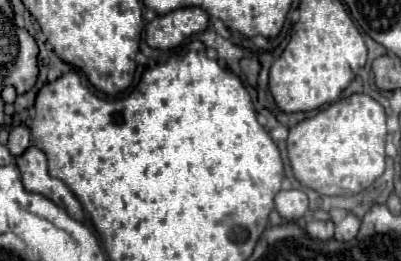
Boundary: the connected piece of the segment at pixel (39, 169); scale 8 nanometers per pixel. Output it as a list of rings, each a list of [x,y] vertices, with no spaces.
[[[30,147],[22,157],[16,159],[16,165],[22,173],[22,183],[28,193],[40,193],[48,197],[52,203],[56,203],[58,207],[62,207],[72,219],[80,223],[86,221],[84,209],[80,201],[72,195],[72,191],[60,179],[52,179],[48,175],[46,155],[40,149]]]

